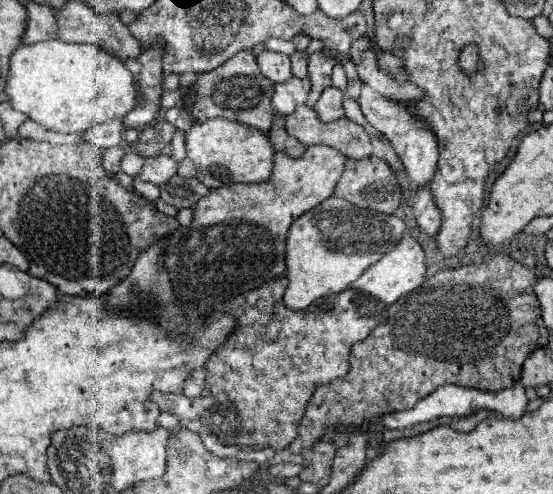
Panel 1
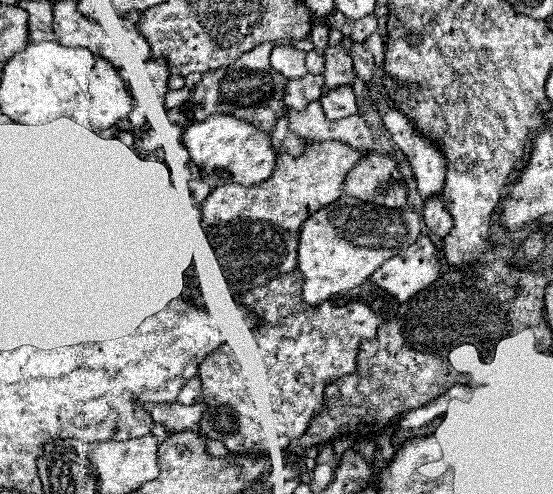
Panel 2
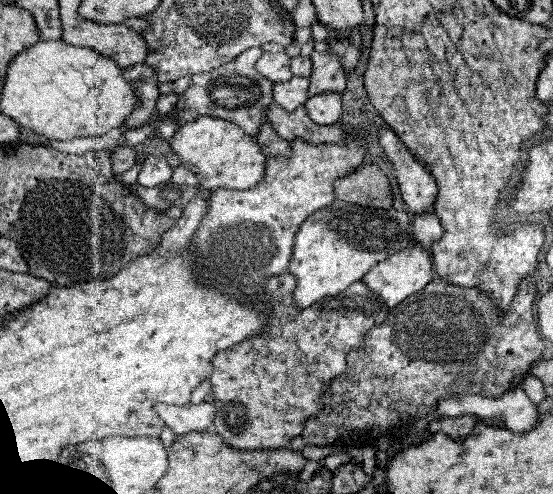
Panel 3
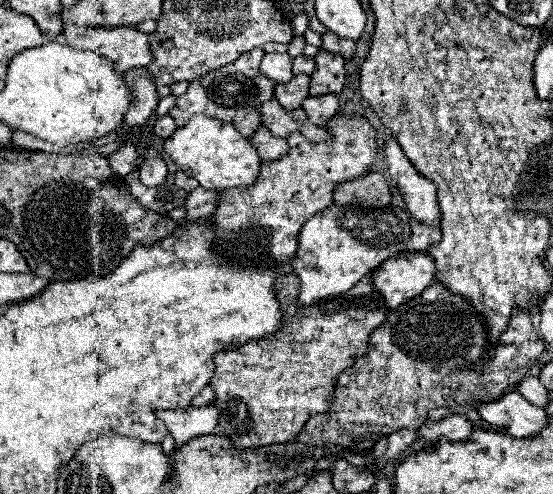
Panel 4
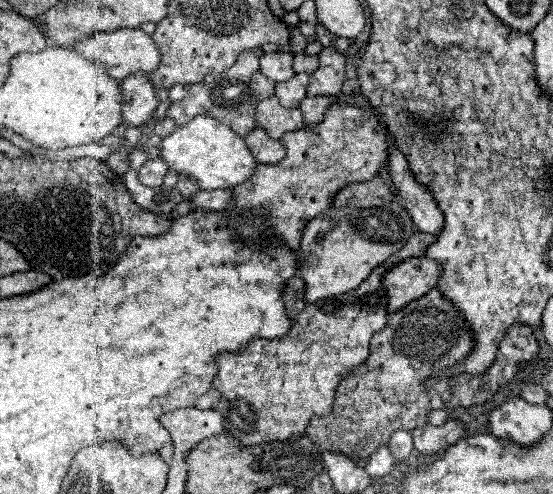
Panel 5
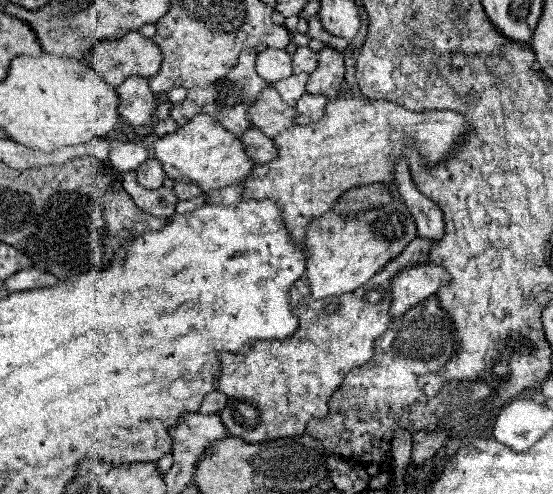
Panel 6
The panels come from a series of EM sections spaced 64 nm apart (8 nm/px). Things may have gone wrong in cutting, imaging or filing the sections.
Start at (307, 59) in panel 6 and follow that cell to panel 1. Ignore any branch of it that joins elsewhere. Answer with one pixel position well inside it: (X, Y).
(299, 64)

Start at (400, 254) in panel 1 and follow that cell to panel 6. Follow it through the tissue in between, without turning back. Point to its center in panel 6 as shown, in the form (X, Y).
(419, 283)

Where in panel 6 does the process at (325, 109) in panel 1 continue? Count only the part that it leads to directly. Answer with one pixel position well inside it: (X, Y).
(310, 110)

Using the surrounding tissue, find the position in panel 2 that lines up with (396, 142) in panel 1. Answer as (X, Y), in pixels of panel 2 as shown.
(407, 139)

